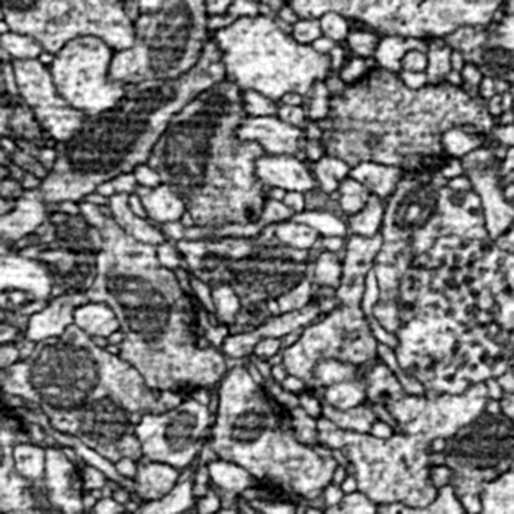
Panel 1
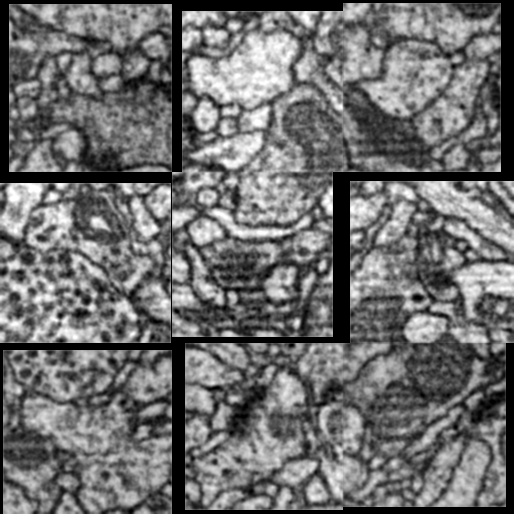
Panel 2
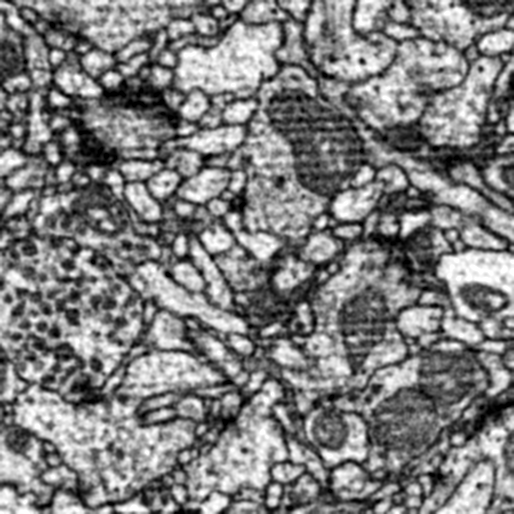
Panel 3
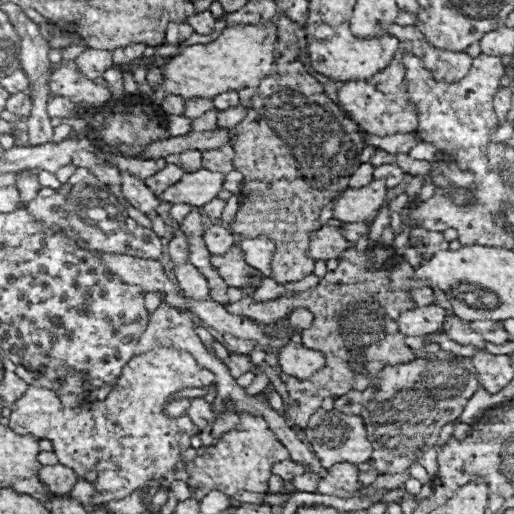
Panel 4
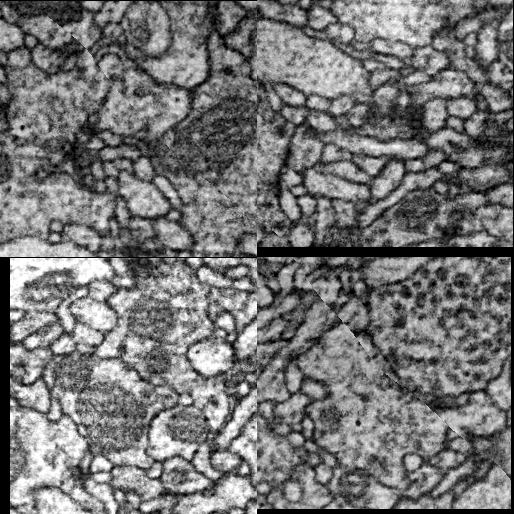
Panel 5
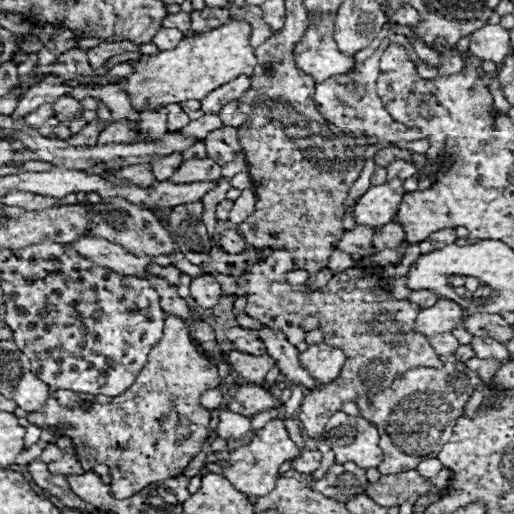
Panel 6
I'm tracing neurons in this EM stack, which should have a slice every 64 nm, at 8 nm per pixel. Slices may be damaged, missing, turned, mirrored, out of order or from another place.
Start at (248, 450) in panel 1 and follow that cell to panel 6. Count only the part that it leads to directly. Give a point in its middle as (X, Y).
(254, 469)

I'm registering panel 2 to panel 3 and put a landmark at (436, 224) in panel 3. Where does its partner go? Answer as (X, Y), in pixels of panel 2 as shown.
(442, 233)

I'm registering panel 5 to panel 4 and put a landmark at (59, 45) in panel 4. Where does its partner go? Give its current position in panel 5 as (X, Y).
(459, 41)

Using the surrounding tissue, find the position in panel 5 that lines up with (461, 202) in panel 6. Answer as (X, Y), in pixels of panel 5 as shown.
(59, 196)

